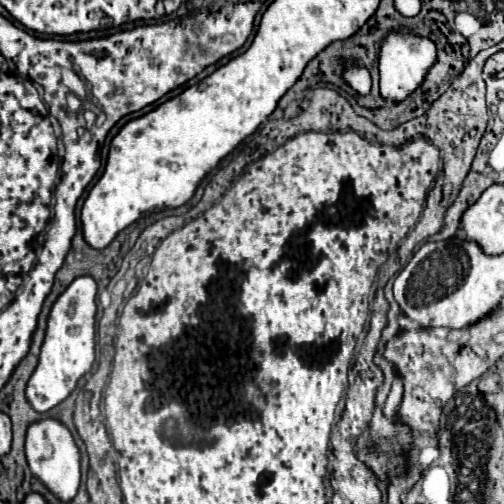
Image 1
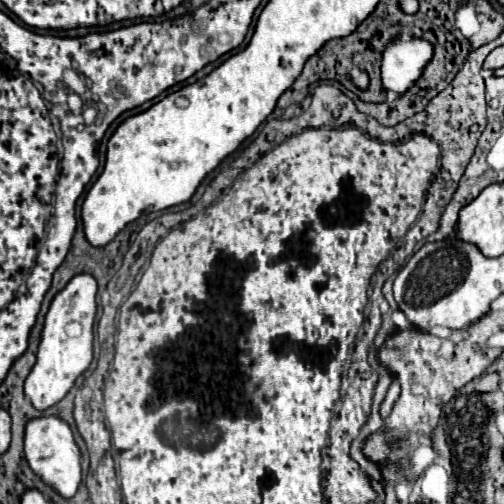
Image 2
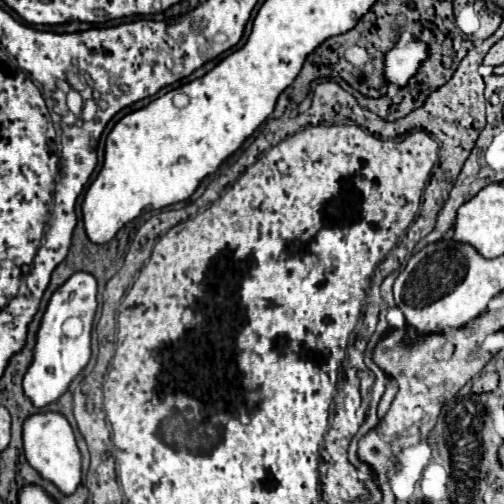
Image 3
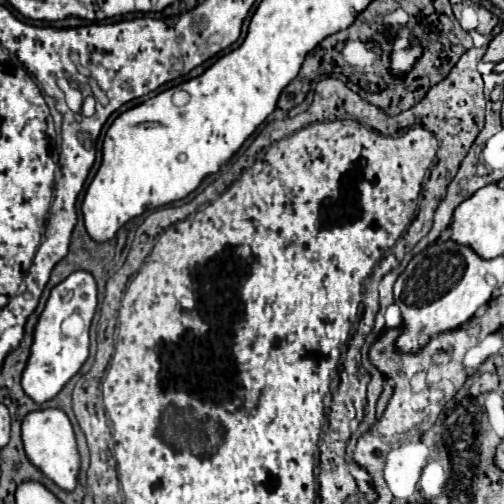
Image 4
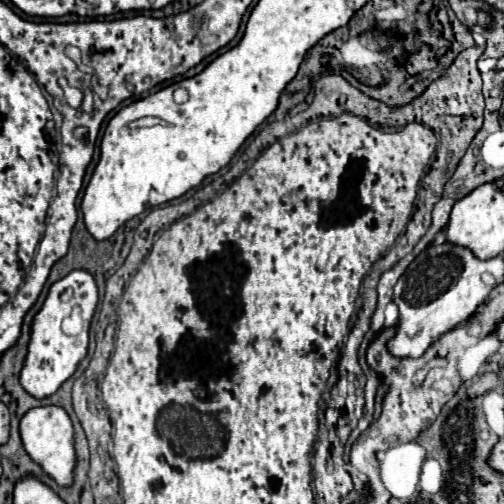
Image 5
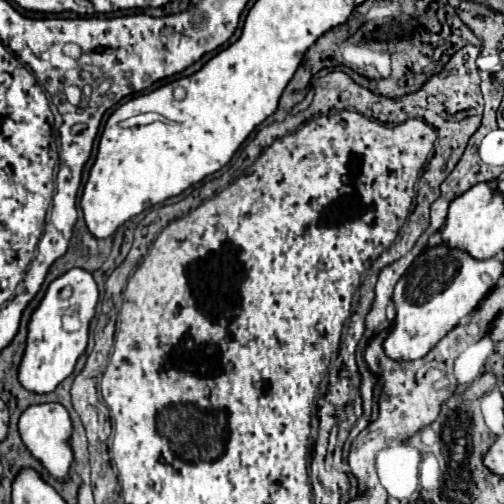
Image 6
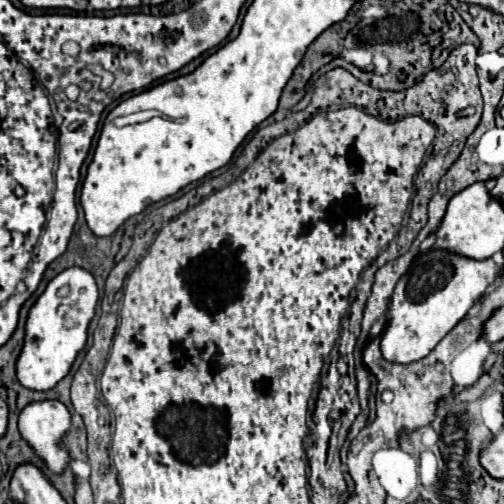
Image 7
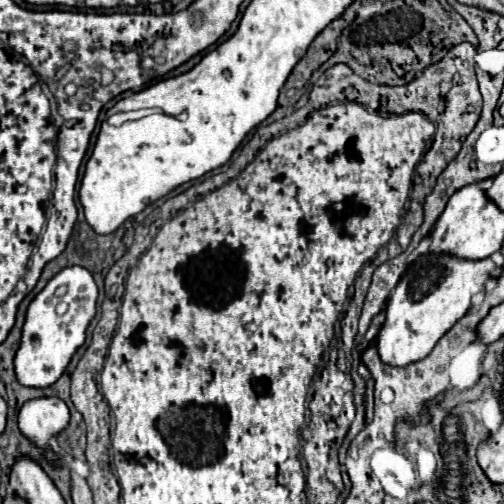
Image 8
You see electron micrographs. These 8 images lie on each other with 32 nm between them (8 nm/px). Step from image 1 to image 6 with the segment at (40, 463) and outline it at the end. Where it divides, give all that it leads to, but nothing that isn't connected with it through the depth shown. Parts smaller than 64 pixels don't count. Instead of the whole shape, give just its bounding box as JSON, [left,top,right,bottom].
[18,402,72,480]

